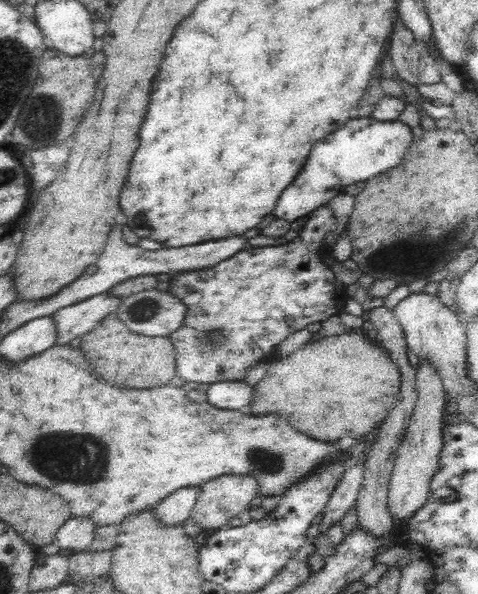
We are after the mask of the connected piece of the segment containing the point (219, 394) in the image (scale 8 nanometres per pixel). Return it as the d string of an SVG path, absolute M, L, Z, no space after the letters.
M223 381L208 386L208 402L222 410L238 410L252 404L254 388L244 381Z

